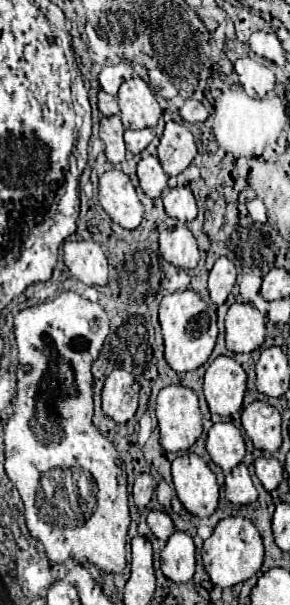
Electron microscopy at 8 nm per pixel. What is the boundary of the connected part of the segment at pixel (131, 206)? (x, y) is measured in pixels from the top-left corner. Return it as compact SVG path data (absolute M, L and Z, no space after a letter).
M107 170L99 178L99 202L109 218L121 228L133 230L141 224L143 204L123 170Z

